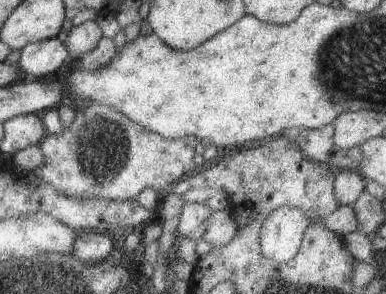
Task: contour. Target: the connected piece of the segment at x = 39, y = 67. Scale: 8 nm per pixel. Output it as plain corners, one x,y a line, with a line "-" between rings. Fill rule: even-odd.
52,37
25,44
19,50
17,65
25,79
43,79
60,68
67,55
65,43

